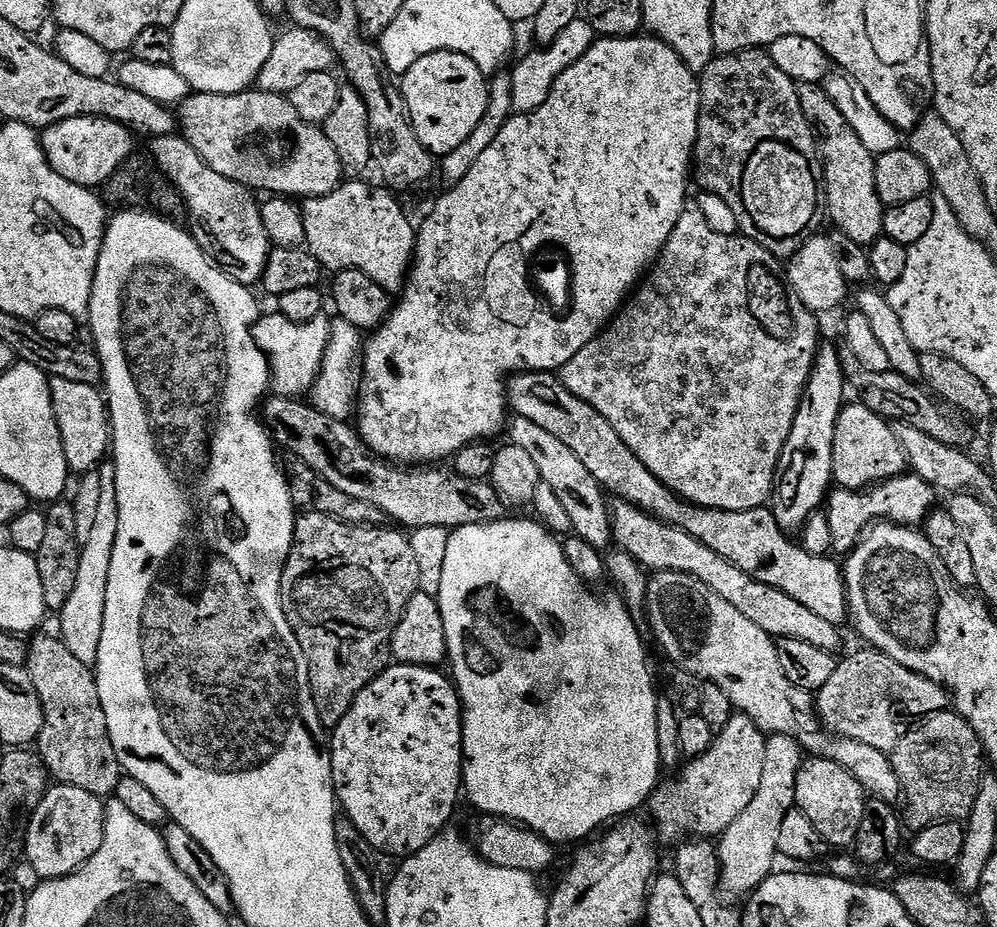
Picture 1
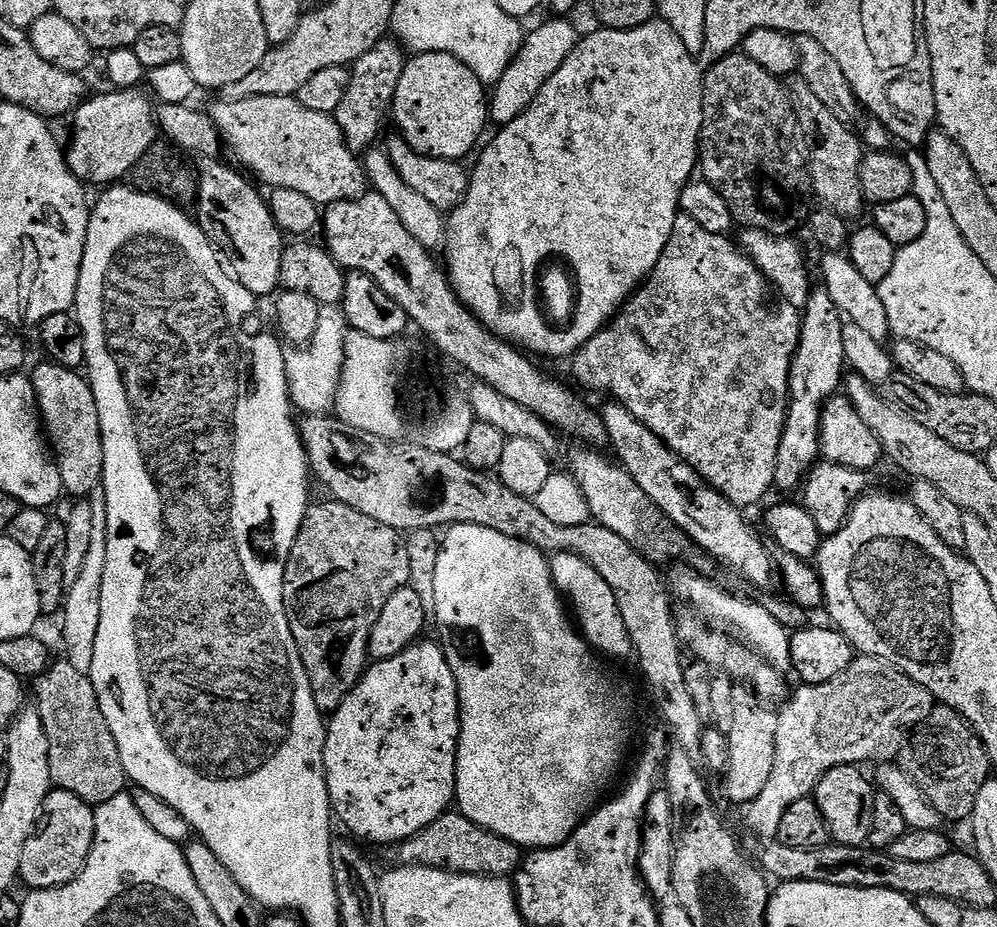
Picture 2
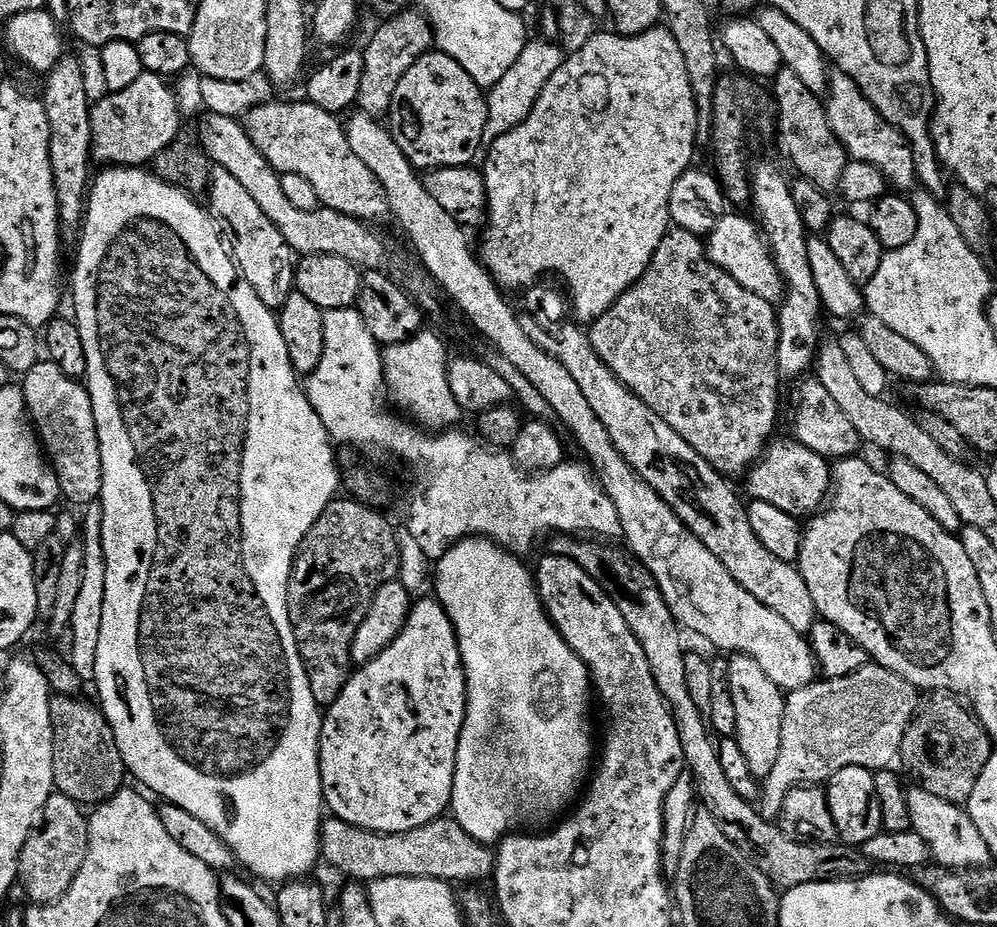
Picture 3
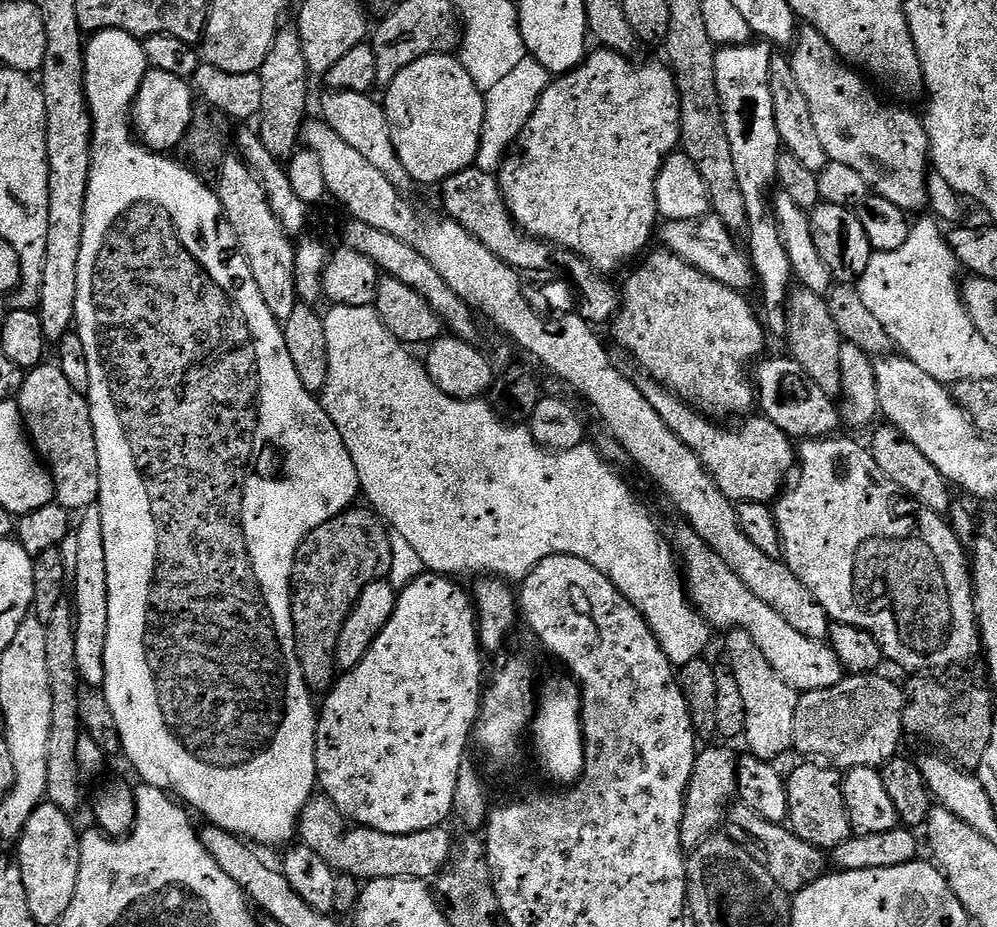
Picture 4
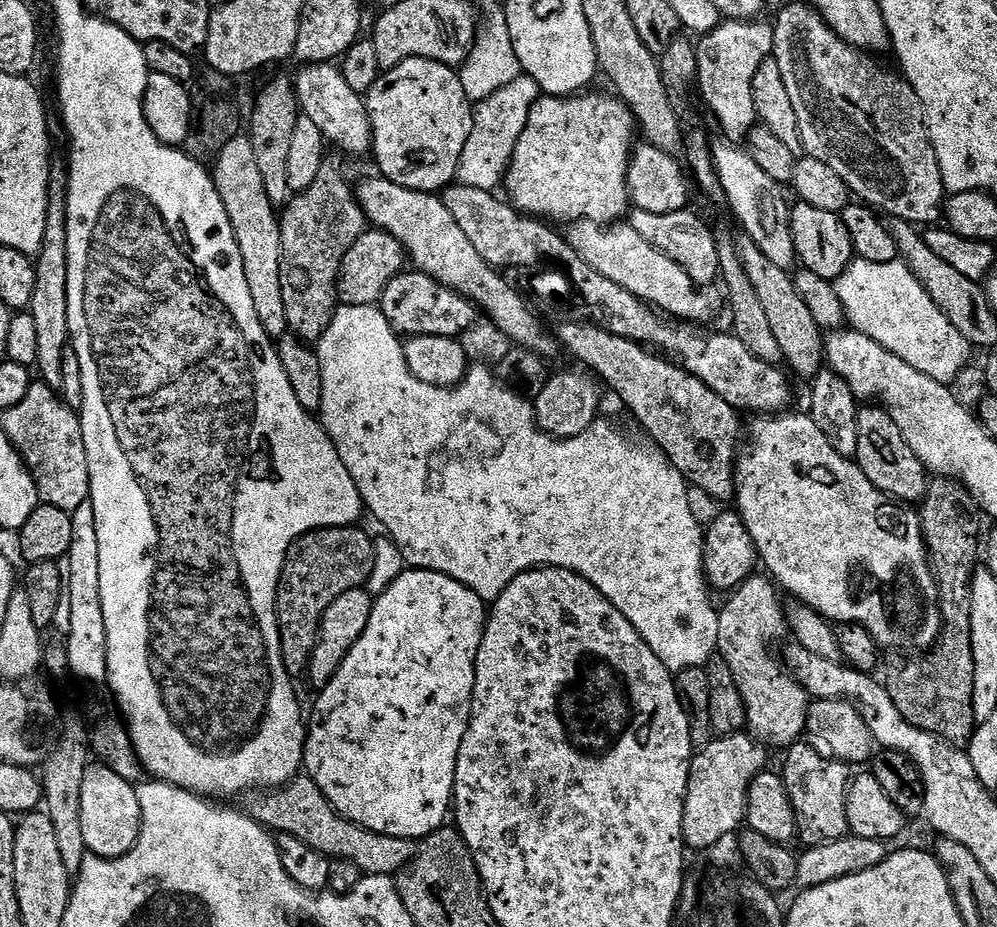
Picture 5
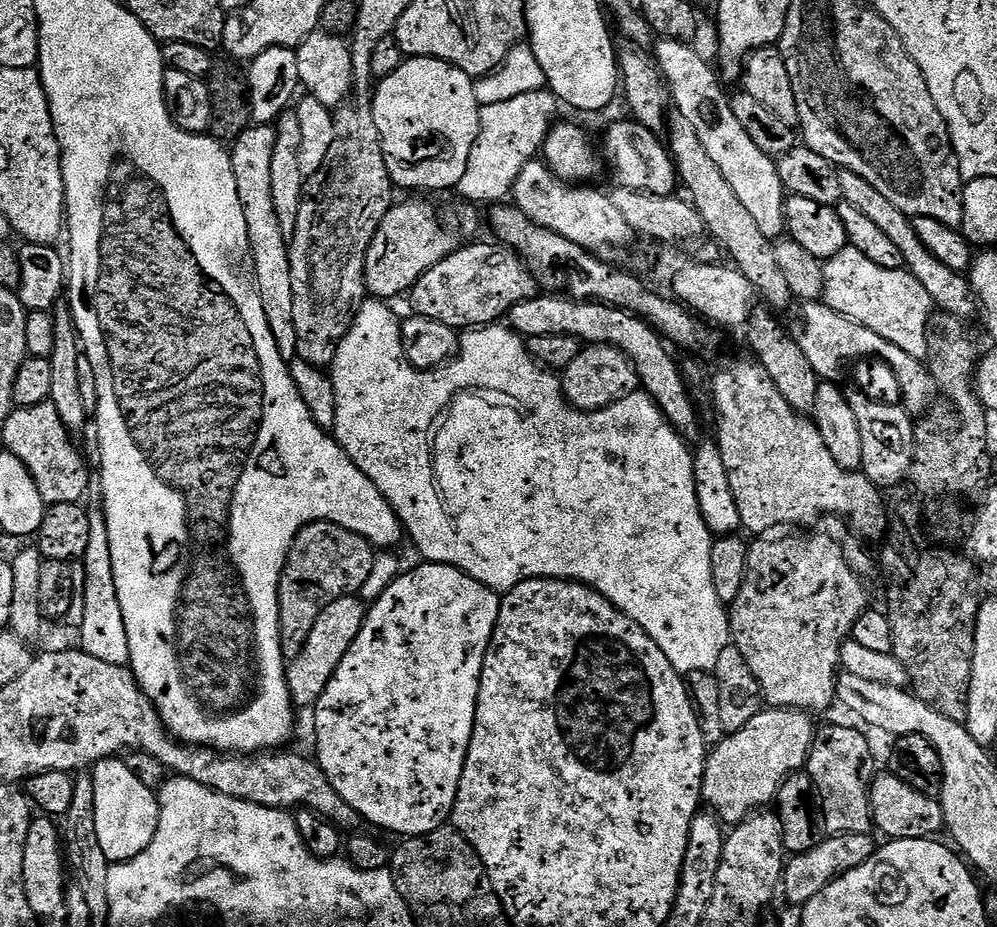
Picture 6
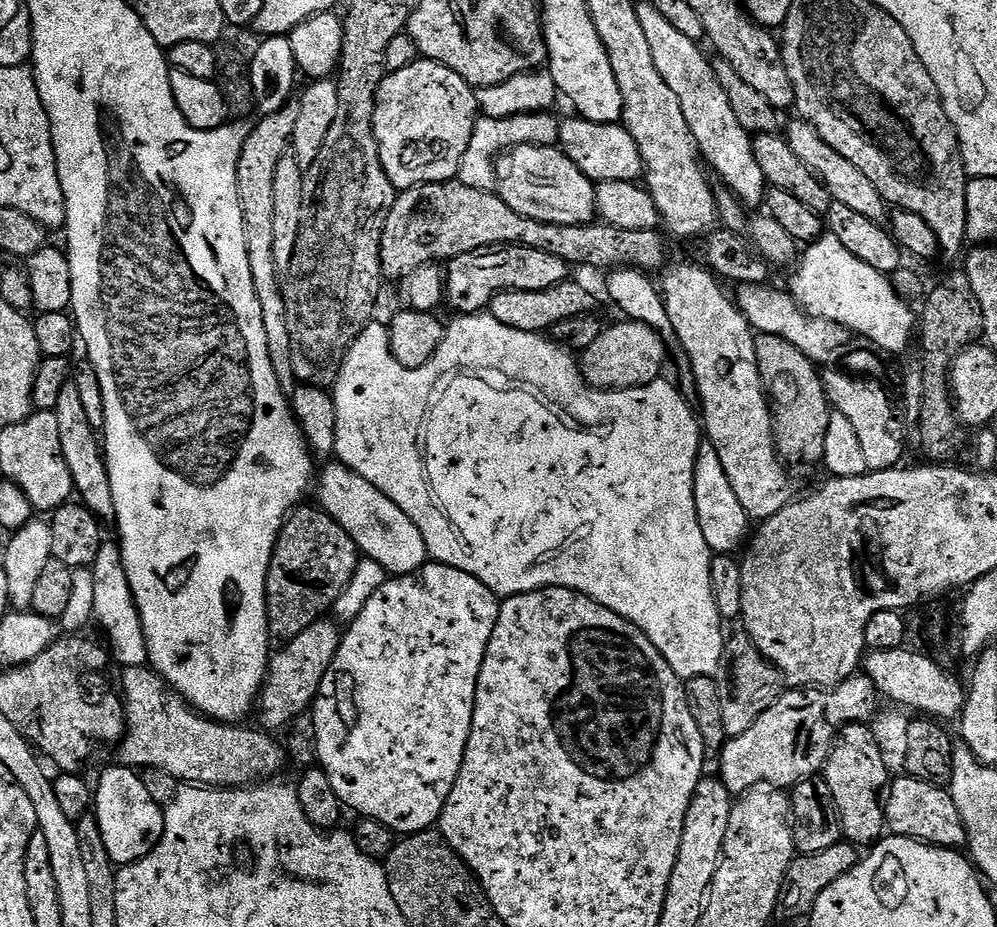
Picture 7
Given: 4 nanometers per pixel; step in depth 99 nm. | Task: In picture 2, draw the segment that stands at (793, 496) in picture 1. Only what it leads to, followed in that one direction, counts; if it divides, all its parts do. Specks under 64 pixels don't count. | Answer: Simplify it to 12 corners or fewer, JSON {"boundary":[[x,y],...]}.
{"boundary":[[822,286],[802,310],[775,487],[821,459],[824,405],[846,379],[845,321]]}

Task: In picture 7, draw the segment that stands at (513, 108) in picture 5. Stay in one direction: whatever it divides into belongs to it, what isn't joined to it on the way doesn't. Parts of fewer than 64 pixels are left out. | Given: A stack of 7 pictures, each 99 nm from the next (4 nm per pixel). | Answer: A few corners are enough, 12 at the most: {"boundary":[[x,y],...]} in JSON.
{"boundary":[[550,112],[477,117],[462,186],[496,192],[496,161],[559,143]]}

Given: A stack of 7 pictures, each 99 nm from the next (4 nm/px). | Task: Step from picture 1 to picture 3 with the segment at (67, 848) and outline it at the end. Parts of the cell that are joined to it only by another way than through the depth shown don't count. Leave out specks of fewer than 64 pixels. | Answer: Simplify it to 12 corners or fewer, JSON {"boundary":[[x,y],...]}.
{"boundary":[[53,794],[26,842],[19,887],[63,900],[88,853],[85,809]]}

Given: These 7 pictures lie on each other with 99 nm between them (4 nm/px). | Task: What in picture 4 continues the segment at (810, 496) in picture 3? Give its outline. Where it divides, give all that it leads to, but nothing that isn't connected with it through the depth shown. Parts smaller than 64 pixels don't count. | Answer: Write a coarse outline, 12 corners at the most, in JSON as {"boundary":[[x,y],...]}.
{"boundary":[[655,382],[658,418],[736,504],[768,504],[798,460],[767,416],[724,428]]}

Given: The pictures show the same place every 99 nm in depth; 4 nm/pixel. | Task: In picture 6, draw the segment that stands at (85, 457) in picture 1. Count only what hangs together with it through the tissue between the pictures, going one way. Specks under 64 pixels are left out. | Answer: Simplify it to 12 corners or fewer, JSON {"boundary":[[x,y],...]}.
{"boundary":[[51,402],[13,407],[3,447],[45,505],[79,504],[88,464]]}

